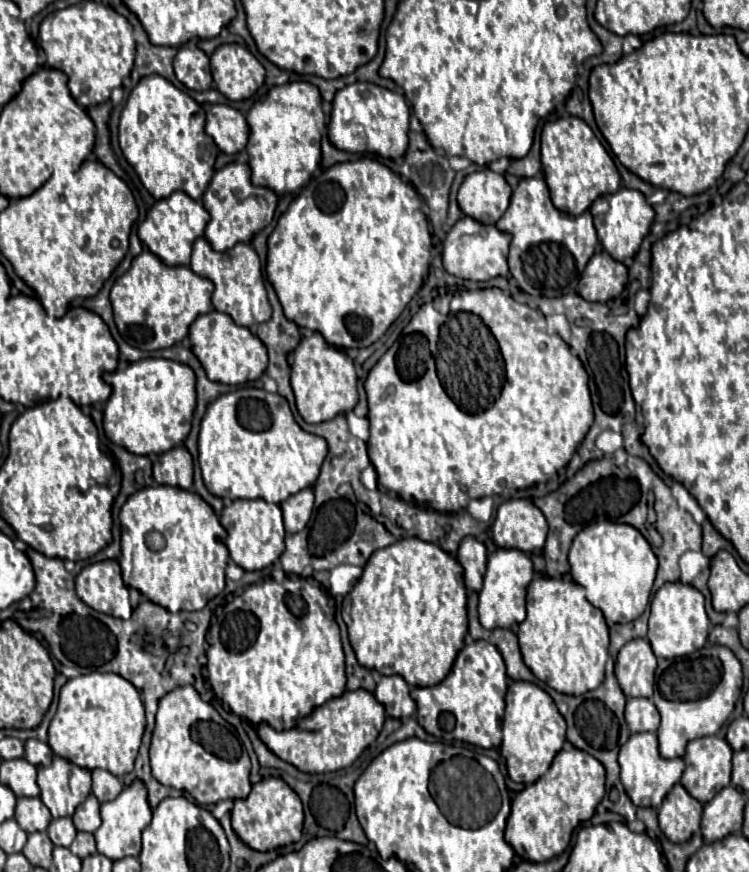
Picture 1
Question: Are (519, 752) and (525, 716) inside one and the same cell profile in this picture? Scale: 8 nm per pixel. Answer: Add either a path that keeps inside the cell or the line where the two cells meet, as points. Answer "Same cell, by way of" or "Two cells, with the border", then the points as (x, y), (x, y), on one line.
Same cell, by way of (520, 734)

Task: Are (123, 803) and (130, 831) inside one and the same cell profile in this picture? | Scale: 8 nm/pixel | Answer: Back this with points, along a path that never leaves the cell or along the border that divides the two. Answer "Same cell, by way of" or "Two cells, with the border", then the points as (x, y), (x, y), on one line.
Same cell, by way of (126, 817)

